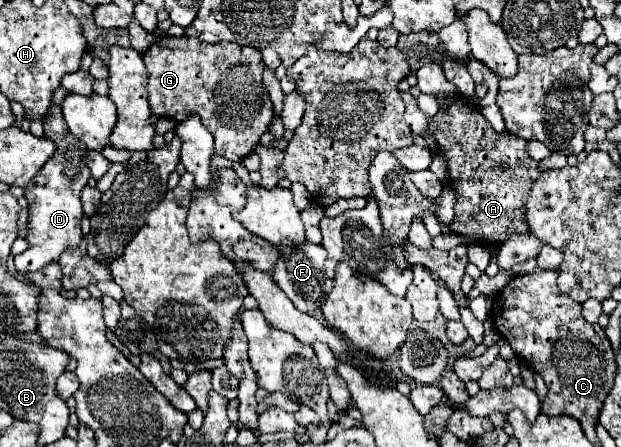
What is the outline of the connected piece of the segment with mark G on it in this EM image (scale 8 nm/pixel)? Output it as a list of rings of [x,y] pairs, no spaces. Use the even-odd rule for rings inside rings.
[[[164,35],[142,57],[148,71],[148,101],[156,117],[168,117],[180,123],[188,113],[196,113],[212,133],[216,153],[230,161],[242,161],[256,149],[260,135],[270,127],[274,117],[270,95],[262,85],[262,71],[266,67],[260,51],[234,42],[210,45],[188,35]]]

